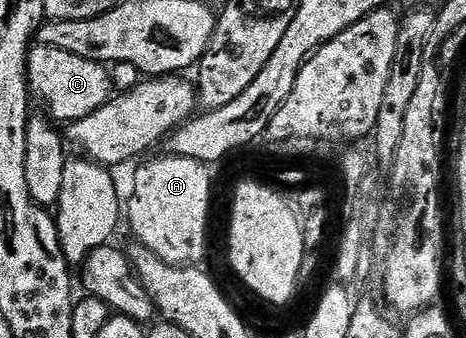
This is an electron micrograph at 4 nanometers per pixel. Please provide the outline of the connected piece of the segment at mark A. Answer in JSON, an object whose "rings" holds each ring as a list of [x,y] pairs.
{"rings":[[[175,154],[148,160],[136,172],[132,180],[132,197],[126,200],[126,224],[132,227],[141,249],[147,250],[167,264],[196,266],[204,256],[208,244],[208,207],[212,204],[212,176],[209,165],[194,158],[182,158]]]}

